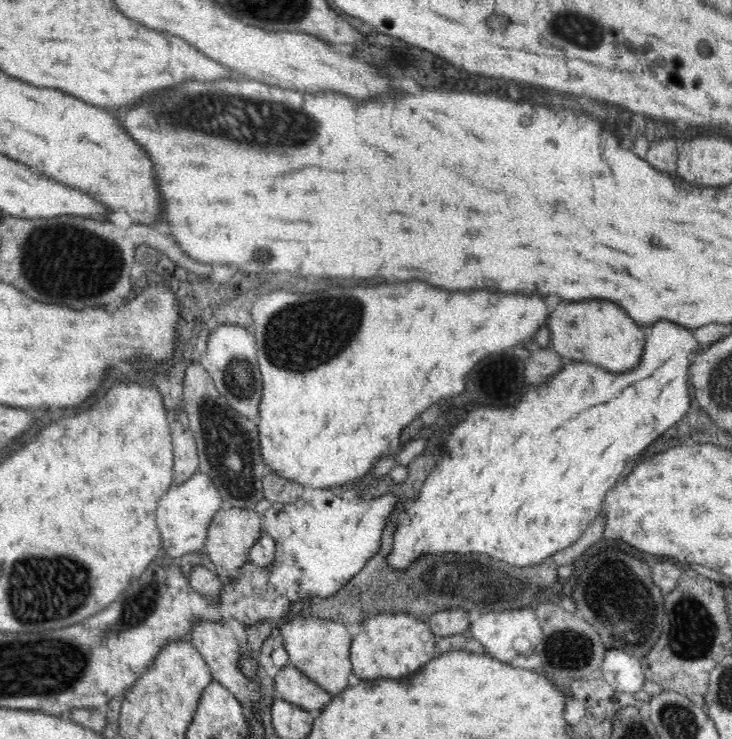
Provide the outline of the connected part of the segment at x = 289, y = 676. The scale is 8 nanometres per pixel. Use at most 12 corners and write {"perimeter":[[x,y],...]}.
{"perimeter":[[294,666],[274,678],[282,700],[319,713],[328,691]]}

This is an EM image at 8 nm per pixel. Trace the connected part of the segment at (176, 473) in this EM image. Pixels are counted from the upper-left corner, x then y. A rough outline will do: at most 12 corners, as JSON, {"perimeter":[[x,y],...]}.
{"perimeter":[[172,418],[173,482],[197,473],[192,431]]}

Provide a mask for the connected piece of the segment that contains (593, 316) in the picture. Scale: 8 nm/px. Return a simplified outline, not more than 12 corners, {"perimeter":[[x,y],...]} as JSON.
{"perimeter":[[608,300],[560,302],[547,320],[566,362],[636,369],[642,328]]}

